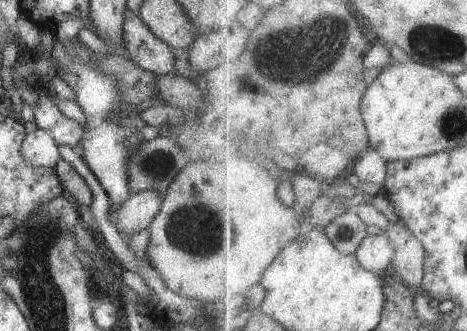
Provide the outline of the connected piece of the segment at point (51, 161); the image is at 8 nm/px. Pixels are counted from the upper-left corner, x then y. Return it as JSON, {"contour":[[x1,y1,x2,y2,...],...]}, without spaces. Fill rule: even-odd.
{"contour":[[35,128,33,132,26,134,20,151,23,160,31,167,53,169,57,161,62,158,56,140,45,128]]}

